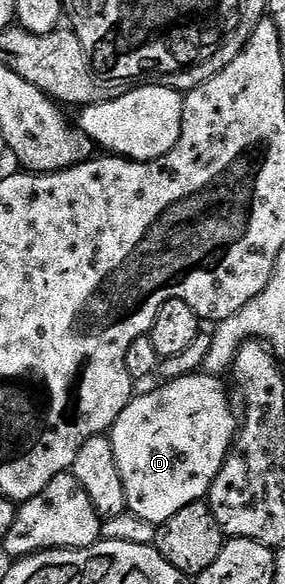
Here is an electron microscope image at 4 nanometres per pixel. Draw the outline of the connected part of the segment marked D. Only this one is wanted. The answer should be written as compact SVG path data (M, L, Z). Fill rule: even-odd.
M206 373L169 379L159 385L163 387L156 391L136 394L130 405L117 417L109 438L117 469L121 473L121 485L125 485L125 501L130 514L145 522L162 525L169 521L169 517L173 517L173 513L181 513L185 505L193 505L208 498L213 481L227 460L237 434L237 411L223 383L220 376Z

